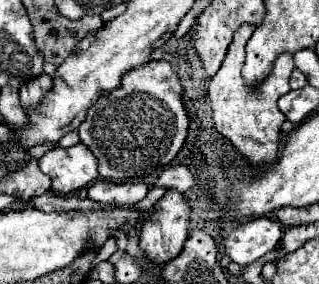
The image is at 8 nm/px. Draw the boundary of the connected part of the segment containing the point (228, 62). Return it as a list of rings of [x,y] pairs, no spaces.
[[[242,24],[236,34],[234,40],[228,48],[226,60],[222,62],[222,68],[216,72],[216,76],[210,80],[208,86],[208,98],[212,102],[212,116],[214,116],[214,124],[216,130],[226,136],[250,162],[260,164],[260,162],[274,162],[278,156],[278,148],[280,148],[280,124],[286,120],[284,114],[278,108],[278,100],[280,96],[290,92],[288,80],[290,74],[294,70],[294,62],[290,54],[282,54],[278,56],[278,60],[272,66],[272,72],[260,82],[260,84],[246,84],[240,70],[244,66],[244,46],[248,42],[248,38],[252,36],[252,32],[256,30],[254,24]]]

